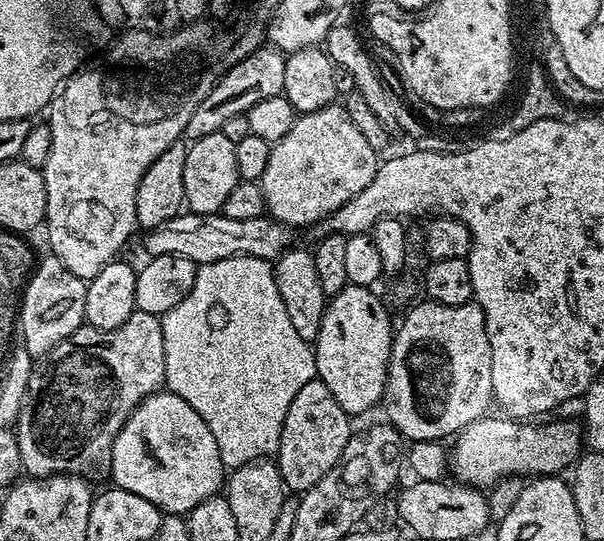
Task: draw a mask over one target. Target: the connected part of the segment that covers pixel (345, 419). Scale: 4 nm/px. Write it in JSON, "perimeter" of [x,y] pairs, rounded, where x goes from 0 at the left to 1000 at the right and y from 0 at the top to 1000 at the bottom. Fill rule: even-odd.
{"perimeter":[[[531,699],[510,704],[510,712],[503,712],[497,726],[490,726],[490,734],[483,734],[483,749],[477,749],[457,835],[460,871],[474,895],[475,909],[498,911],[517,904],[560,860],[583,810],[579,782],[581,769],[563,756],[556,734],[550,734],[543,712],[536,712]]]}

